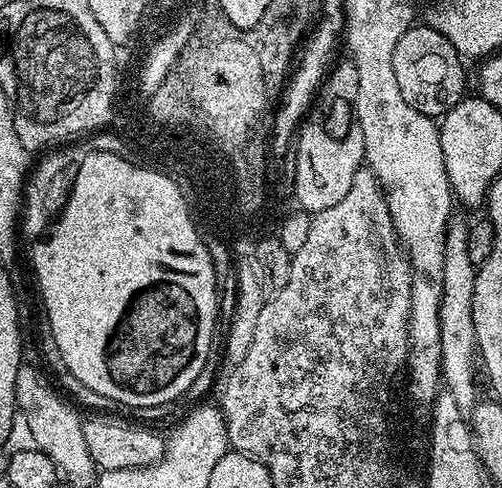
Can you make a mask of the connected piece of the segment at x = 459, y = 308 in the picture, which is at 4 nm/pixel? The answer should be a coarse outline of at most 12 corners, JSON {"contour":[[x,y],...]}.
{"contour":[[453,215],[444,243],[440,376],[465,416],[478,396],[469,221]]}

